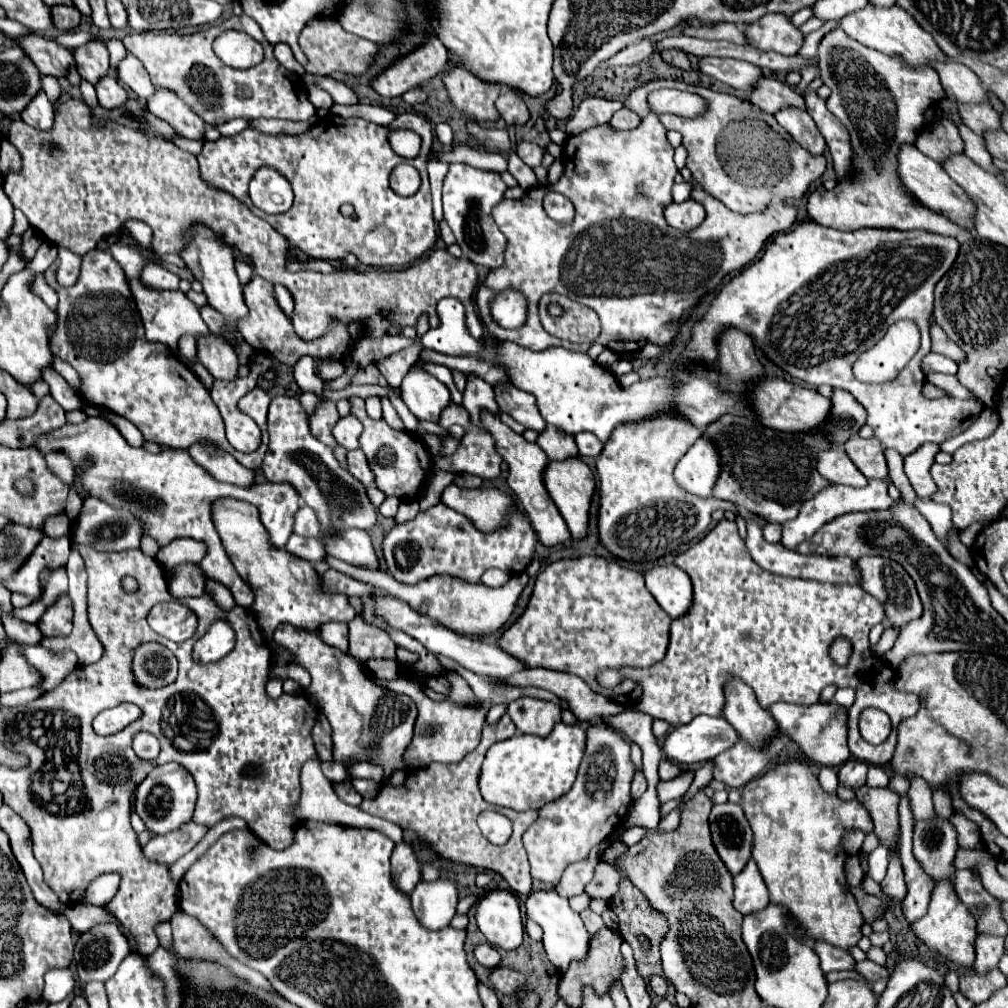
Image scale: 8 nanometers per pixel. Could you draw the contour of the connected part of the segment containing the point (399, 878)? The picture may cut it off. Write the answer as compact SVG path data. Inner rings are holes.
M401 841L395 845L395 851L391 855L391 873L397 887L405 893L411 893L421 881L421 867L409 843Z

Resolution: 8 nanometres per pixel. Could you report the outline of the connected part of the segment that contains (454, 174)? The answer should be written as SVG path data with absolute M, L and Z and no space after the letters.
M463 163L449 165L449 173L443 183L443 215L457 239L457 245L463 251L463 257L487 269L501 267L505 259L507 237L499 231L491 217L491 209L503 199L505 191L507 185L503 183L499 173L481 171Z

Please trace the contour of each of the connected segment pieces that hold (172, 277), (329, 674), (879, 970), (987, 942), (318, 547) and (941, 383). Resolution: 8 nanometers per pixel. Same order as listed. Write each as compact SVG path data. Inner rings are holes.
M147 263L145 269L141 271L141 283L147 289L155 289L155 291L173 291L179 289L179 275L163 269L157 263Z
M279 625L275 629L273 639L283 645L285 649L289 649L295 657L295 661L299 665L303 665L309 675L311 675L311 685L305 689L307 699L329 719L331 723L331 737L333 737L333 757L331 761L321 763L323 775L331 781L331 783L343 783L349 779L349 765L351 761L359 759L359 761L371 761L375 765L381 765L385 771L383 781L389 783L391 787L403 787L405 779L407 779L407 771L403 765L403 753L405 747L411 743L413 739L413 725L417 719L417 705L407 697L407 695L397 695L389 689L383 689L375 683L375 679L371 677L371 673L365 673L365 667L353 659L349 653L327 645L325 641L321 641L315 633L311 631L303 631L303 629L295 629L291 625Z
M869 959L857 961L854 970L865 977L869 983L877 981L879 977L887 977L887 969L881 967L881 965L877 965L877 963L873 963L873 961L869 961Z
M977 933L977 939L975 939L975 963L973 963L973 969L977 973L987 973L989 969L997 967L1001 955L1003 955L1003 939L1001 937Z
M292 534L285 545L285 551L289 551L291 555L297 555L299 559L305 559L305 561L321 561L325 557L325 549L323 545L317 541L317 539L305 539L300 541L300 537Z
M927 373L925 379L927 379L929 383L933 383L935 387L939 387L939 389L947 389L949 393L953 393L953 397L963 399L963 397L969 397L969 395L971 395L969 389L965 389L965 387L955 379L955 375L945 375L945 373Z

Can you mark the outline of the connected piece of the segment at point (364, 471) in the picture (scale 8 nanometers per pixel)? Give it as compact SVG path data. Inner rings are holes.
M361 449L357 451L349 451L347 453L347 461L349 461L349 473L361 481L365 487L373 485L373 471L369 469L369 463L365 459L365 453Z

